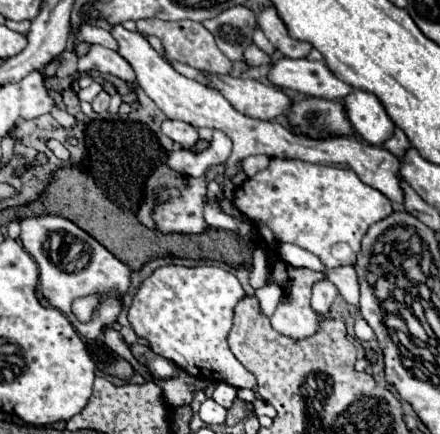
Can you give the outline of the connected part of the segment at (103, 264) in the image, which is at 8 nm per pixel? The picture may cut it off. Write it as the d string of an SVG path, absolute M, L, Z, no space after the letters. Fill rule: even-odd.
M30 217L22 219L20 227L20 241L38 263L40 291L46 301L52 307L60 309L82 337L98 339L98 335L102 335L102 327L114 323L118 319L118 313L124 309L124 297L130 291L132 271L122 261L118 261L106 247L102 247L94 237L90 237L86 231L82 231L78 225L64 217ZM88 295L98 295L100 305L88 323L80 323L70 311L70 305L74 299Z

